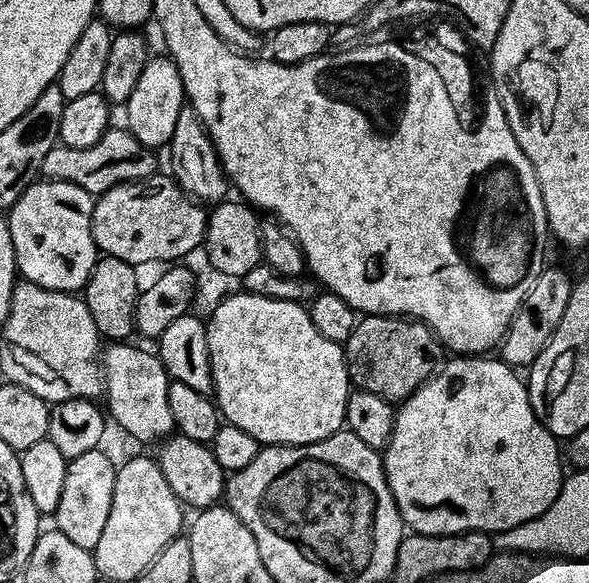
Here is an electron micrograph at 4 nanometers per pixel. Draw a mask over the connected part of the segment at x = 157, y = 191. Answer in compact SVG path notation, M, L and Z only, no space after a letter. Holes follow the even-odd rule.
M128 181L128 182L132 182L132 183L116 183L116 184L113 185L113 187L108 187L108 188L106 188L107 186L105 186L105 187L103 188L103 190L101 190L101 191L99 192L99 195L101 194L101 195L100 195L100 199L99 199L99 195L98 195L98 198L95 200L95 202L93 202L93 205L92 205L92 239L93 239L93 241L96 242L96 249L97 249L97 252L100 252L100 253L103 253L103 254L106 254L106 255L113 255L114 257L118 257L119 259L121 259L122 261L126 261L127 263L130 263L130 264L133 264L133 265L139 265L139 263L146 263L146 262L148 262L148 261L154 260L154 259L172 259L172 258L174 258L174 257L177 255L177 253L180 254L180 255L182 255L182 254L184 254L186 251L192 250L194 247L199 248L199 247L201 246L201 243L202 243L202 240L203 240L203 237L204 237L204 225L205 225L205 222L206 222L206 211L205 211L205 208L202 209L202 208L200 208L200 207L192 207L192 208L190 208L189 211L188 211L187 205L184 204L185 196L184 196L183 194L176 193L176 196L173 197L172 203L171 203L171 201L168 200L168 191L167 191L167 189L164 188L164 187L160 187L160 188L156 188L156 187L148 188L147 185L144 184L144 183L147 183L147 182L144 182L144 181ZM171 207L172 207L173 213L176 214L176 215L184 215L184 214L186 214L187 211L188 211L188 239L180 239L180 240L178 240L178 239L176 239L175 233L171 231L171 229L172 229L172 219L171 219L170 216L168 216L168 210L170 210Z

